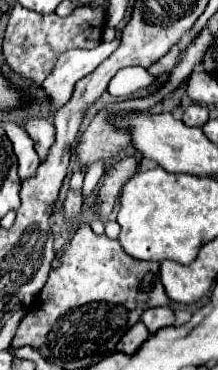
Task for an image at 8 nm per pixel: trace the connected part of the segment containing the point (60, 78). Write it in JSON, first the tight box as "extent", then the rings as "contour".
{"extent":[42,39,120,111],"contour":[[[114,39],[114,41],[102,41],[96,49],[90,49],[90,51],[84,51],[84,49],[76,51],[80,55],[74,55],[74,49],[62,53],[60,59],[56,61],[56,67],[42,83],[50,99],[50,109],[58,111],[64,103],[68,103],[76,81],[92,73],[104,59],[108,59],[118,49],[118,45],[120,41]]]}

